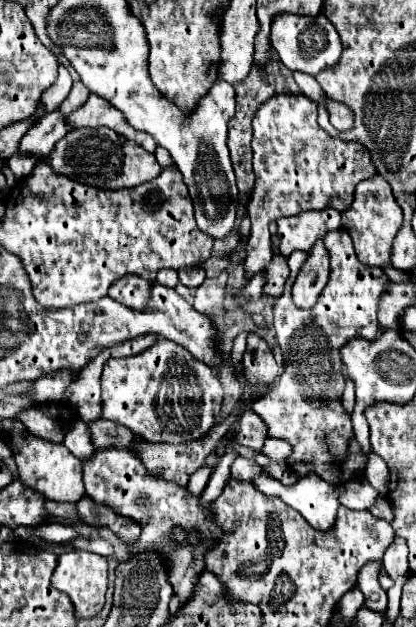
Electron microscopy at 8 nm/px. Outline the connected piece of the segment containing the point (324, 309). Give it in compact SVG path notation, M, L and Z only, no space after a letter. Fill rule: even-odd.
M344 228L330 232L324 238L324 246L330 254L330 280L316 308L310 310L296 308L290 296L290 288L302 264L308 260L308 252L292 252L288 256L290 276L274 304L274 328L284 354L284 374L270 392L256 398L252 410L266 422L268 436L292 442L294 452L288 458L288 466L298 478L316 472L326 482L332 482L332 478L346 482L362 476L368 456L354 442L350 416L340 406L346 378L338 350L350 338L374 340L378 336L378 304L390 286L390 278L382 268L364 266L356 258L350 234ZM322 464L334 466L334 474L322 474Z

